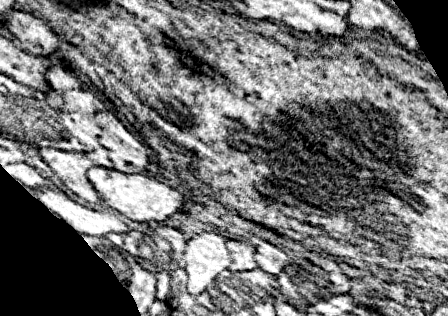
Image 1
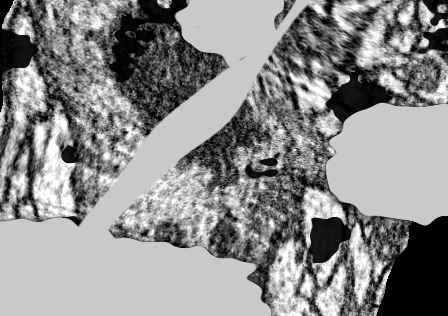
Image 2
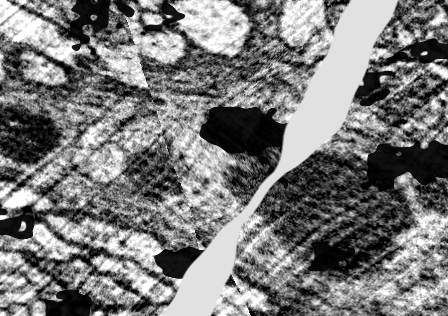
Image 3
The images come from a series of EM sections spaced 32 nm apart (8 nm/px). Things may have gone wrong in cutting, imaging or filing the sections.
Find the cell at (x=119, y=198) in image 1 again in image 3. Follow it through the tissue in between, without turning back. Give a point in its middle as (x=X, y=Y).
(x=214, y=24)

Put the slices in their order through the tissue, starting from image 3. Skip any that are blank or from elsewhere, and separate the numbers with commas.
3, 2, 1

